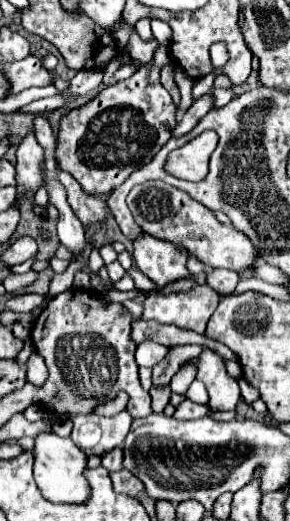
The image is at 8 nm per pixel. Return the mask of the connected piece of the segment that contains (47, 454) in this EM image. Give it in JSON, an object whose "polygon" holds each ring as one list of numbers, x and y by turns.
{"polygon":[[41,433,35,439,35,481,41,495,51,503,85,503,91,497,91,487,87,487,87,479,83,471,87,469,87,455,73,443,71,437,61,439,55,433]]}

